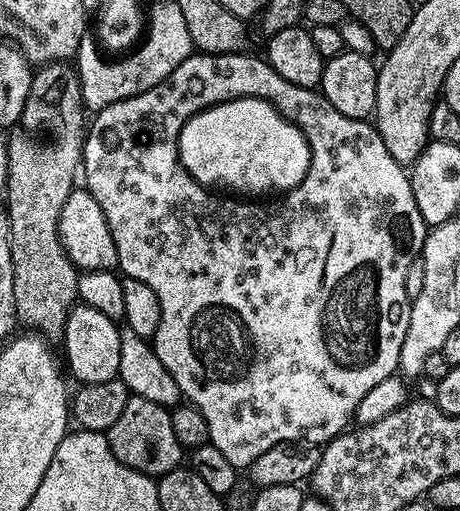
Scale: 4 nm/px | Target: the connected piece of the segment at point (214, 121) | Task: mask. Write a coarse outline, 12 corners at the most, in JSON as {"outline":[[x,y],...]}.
{"outline":[[264,98],[187,120],[178,161],[207,188],[296,188],[301,127]]}

